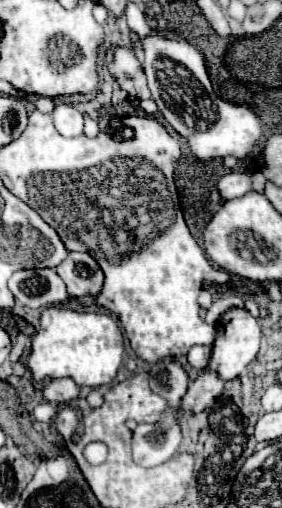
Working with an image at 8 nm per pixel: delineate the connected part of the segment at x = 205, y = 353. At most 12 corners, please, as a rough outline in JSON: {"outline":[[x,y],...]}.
{"outline":[[194,346],[188,362],[194,368],[206,368],[210,362],[210,346]]}

